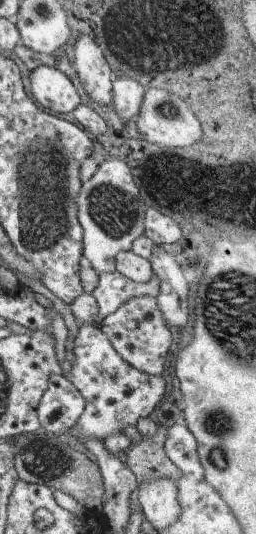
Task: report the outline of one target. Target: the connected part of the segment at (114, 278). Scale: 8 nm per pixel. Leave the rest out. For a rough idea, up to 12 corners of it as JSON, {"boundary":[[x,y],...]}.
{"boundary":[[117,270],[101,273],[92,292],[98,304],[96,322],[129,299],[160,292],[154,271],[141,284]]}

